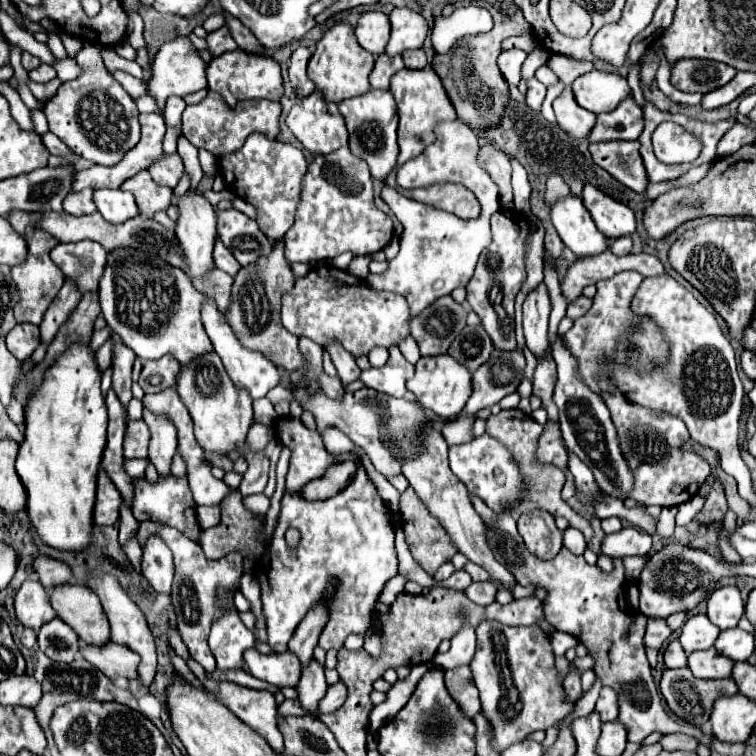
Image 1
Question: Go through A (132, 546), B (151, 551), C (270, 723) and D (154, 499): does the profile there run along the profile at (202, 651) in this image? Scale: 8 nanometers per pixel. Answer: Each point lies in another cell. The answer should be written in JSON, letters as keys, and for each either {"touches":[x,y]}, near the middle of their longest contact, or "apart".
{"A":{"touches":[137,540]},"B":{"touches":[171,553]},"C":{"touches":[199,664]},"D":{"touches":[171,526]}}

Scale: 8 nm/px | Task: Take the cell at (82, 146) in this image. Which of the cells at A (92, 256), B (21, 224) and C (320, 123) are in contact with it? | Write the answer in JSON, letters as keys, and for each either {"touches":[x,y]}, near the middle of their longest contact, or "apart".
{"A":"apart","B":"apart","C":"apart"}

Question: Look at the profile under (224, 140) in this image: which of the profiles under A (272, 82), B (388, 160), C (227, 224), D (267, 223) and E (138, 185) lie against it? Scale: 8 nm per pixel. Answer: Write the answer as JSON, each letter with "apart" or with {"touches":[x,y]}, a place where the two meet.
{"A":{"touches":[241,100]},"B":"apart","C":"apart","D":{"touches":[245,142]},"E":"apart"}

